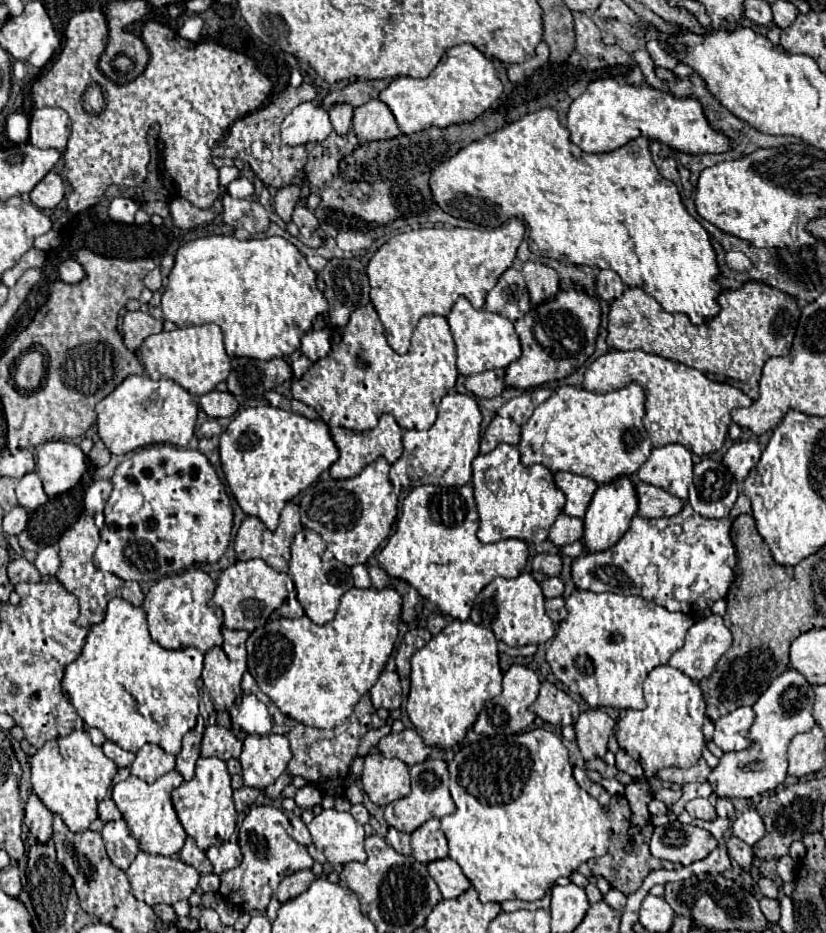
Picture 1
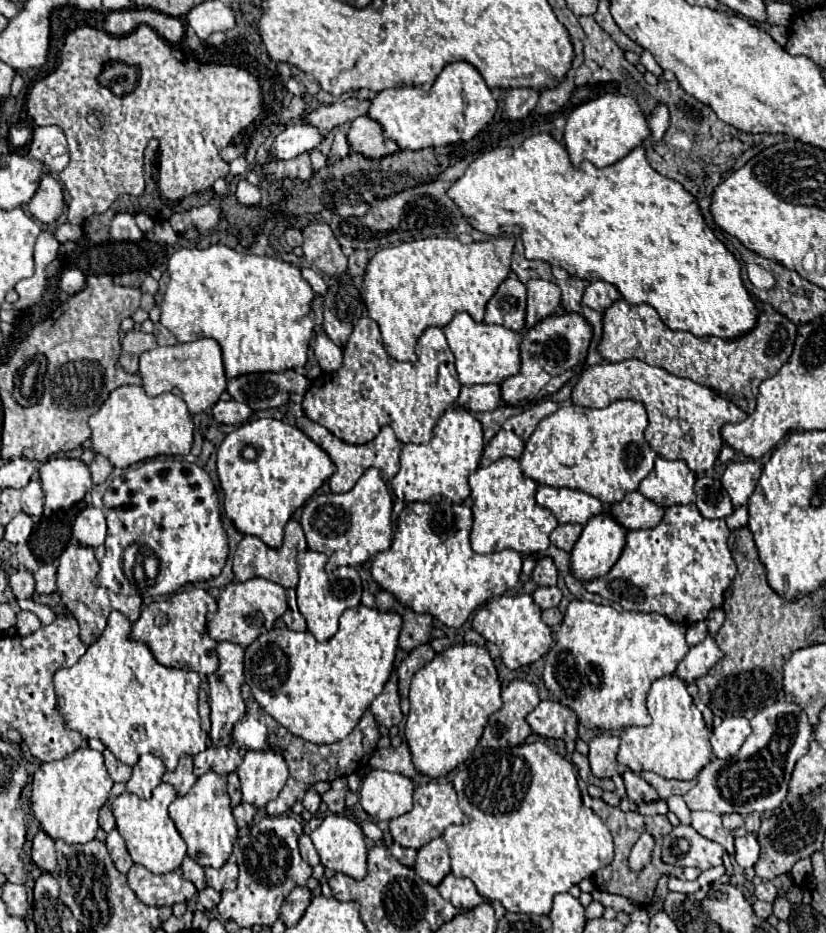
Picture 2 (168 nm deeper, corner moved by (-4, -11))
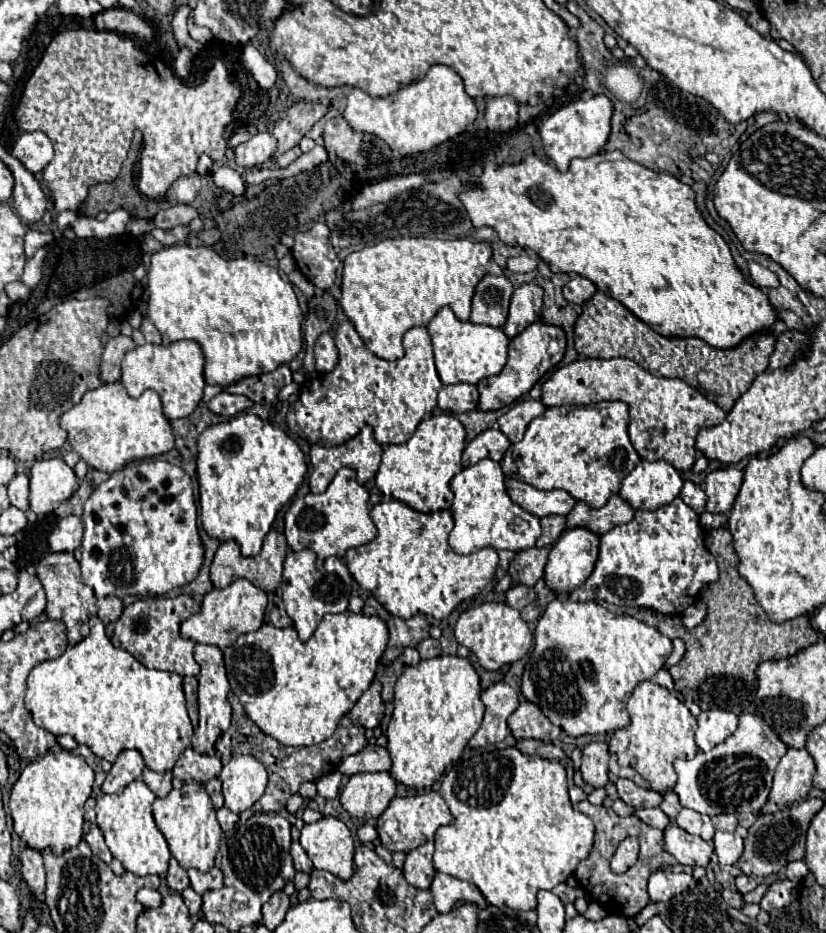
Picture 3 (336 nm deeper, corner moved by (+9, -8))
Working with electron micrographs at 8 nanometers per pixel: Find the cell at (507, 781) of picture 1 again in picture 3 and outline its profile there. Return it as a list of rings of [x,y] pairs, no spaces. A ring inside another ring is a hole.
[[[517,748],[467,750],[445,772],[439,792],[455,822],[435,832],[433,866],[437,872],[471,882],[497,908],[533,910],[537,906],[537,892],[553,890],[565,882],[591,852],[595,826],[591,818],[573,810],[567,794],[565,768],[559,760],[529,756]]]

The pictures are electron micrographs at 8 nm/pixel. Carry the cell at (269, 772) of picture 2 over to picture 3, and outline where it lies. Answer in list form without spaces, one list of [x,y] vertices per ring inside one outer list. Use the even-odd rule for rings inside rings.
[[[251,754],[233,756],[219,774],[223,782],[225,808],[231,812],[249,810],[267,788],[267,770]]]

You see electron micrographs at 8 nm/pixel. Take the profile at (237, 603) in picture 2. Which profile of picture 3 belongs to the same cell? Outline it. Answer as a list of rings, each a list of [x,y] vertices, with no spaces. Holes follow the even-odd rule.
[[[239,578],[227,588],[213,588],[209,594],[205,594],[201,612],[189,616],[181,624],[181,636],[191,638],[193,642],[199,642],[199,644],[213,644],[225,650],[241,634],[253,632],[263,624],[265,608],[267,608],[267,594],[261,588],[253,586],[249,580]]]

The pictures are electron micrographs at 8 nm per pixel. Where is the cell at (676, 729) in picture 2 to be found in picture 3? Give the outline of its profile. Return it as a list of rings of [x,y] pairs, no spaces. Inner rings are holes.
[[[643,680],[637,684],[627,702],[627,710],[631,716],[631,724],[613,732],[609,740],[609,750],[617,754],[619,766],[635,768],[645,780],[651,782],[651,790],[663,794],[671,790],[677,782],[673,760],[691,760],[699,750],[693,740],[697,720],[691,716],[687,706],[679,702],[667,688],[651,680]]]

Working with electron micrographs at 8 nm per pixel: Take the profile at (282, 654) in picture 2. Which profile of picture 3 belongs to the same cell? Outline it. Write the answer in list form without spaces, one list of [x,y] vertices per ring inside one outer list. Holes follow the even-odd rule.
[[[345,610],[345,612],[341,612],[341,614],[325,614],[323,620],[321,620],[321,624],[317,626],[315,634],[313,634],[307,642],[301,642],[301,640],[299,640],[295,628],[277,628],[277,626],[273,626],[273,624],[263,624],[259,630],[239,636],[235,644],[231,644],[229,648],[225,648],[223,656],[225,656],[225,668],[227,668],[227,678],[229,678],[231,690],[239,696],[239,700],[241,700],[241,704],[243,704],[247,716],[249,716],[265,734],[273,736],[275,740],[279,740],[279,742],[285,744],[285,746],[311,746],[311,744],[319,744],[319,742],[327,740],[327,738],[335,732],[335,728],[339,726],[341,718],[353,708],[353,704],[359,700],[359,696],[369,688],[369,684],[373,682],[375,670],[377,670],[379,658],[381,658],[381,654],[383,654],[385,648],[387,648],[387,640],[389,640],[389,630],[387,630],[385,620],[381,620],[379,616],[353,614],[351,610]]]

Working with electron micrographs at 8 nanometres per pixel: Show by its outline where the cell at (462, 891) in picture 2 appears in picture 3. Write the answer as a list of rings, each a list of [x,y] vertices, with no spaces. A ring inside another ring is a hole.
[[[441,872],[435,874],[429,892],[433,894],[435,908],[439,912],[449,912],[455,906],[455,902],[473,902],[479,908],[487,906],[487,900],[473,884],[449,874],[441,874]]]

